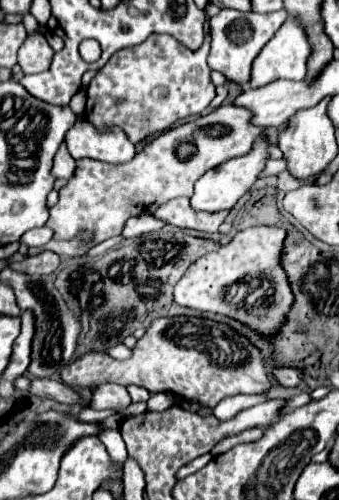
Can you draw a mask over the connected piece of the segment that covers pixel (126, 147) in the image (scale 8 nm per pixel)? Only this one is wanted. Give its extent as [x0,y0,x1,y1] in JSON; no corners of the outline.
[65,115,135,163]

